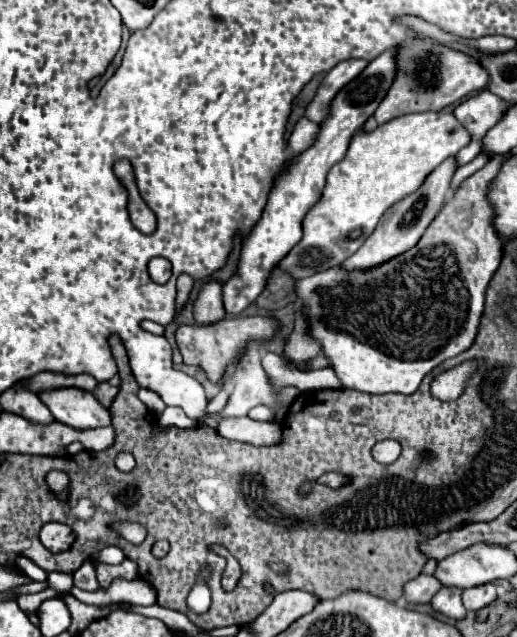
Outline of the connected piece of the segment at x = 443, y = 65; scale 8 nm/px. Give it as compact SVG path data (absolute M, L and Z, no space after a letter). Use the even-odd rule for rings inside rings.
M410 40L404 42L398 50L398 78L394 80L394 86L386 94L386 98L380 102L378 110L374 112L374 118L378 124L384 124L392 118L412 114L412 112L426 112L426 110L442 110L470 92L482 90L488 84L488 74L482 70L476 58L470 58L468 54L450 50L434 40ZM422 78L436 78L434 86L430 80Z

